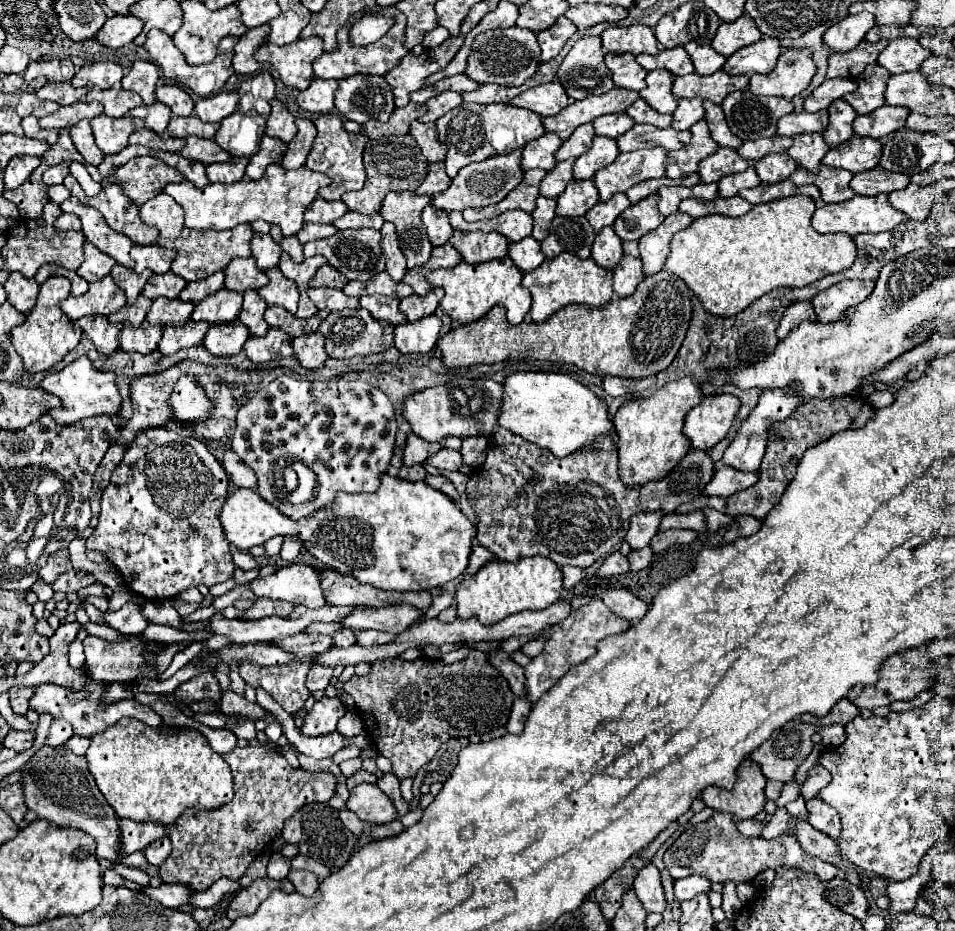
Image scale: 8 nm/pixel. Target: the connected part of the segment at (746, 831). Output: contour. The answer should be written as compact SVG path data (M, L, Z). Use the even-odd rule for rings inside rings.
M749 818L749 820L739 820L737 822L737 828L743 836L759 836L763 830L765 830L765 822L759 822L755 818Z

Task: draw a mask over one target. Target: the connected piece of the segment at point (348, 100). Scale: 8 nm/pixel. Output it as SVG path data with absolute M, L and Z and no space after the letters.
M363 74L339 82L335 106L339 114L359 124L365 124L367 120L385 122L395 108L391 86L383 80L383 76Z

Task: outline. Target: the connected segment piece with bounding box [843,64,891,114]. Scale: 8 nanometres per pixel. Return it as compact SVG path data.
M879 64L867 66L857 78L857 90L845 94L843 100L849 102L857 114L871 114L885 104L885 86L889 76L891 74Z

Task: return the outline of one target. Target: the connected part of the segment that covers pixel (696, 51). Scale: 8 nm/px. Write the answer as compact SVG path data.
M689 42L685 46L693 66L695 66L695 72L701 74L701 76L707 76L707 74L713 74L717 72L723 64L725 64L725 56L717 54L711 46L699 46L695 42Z

